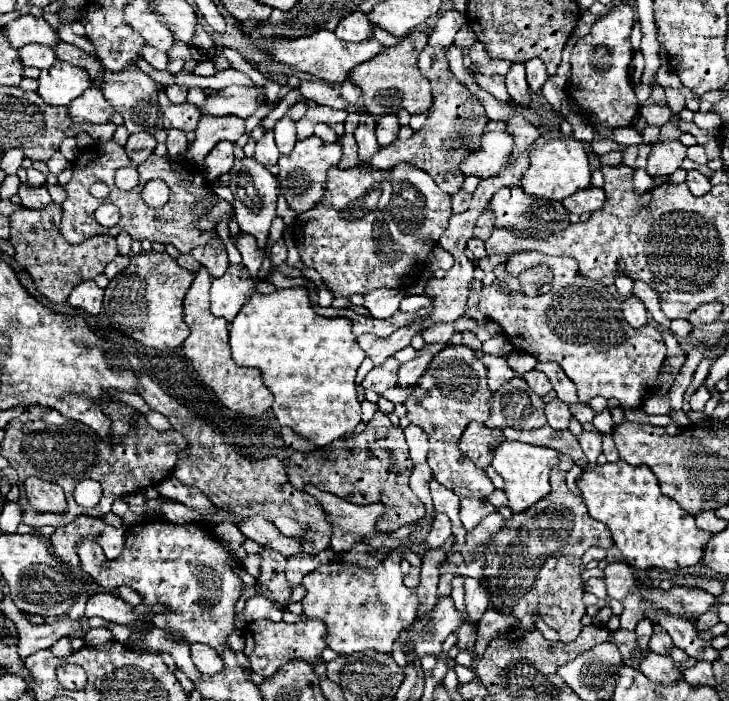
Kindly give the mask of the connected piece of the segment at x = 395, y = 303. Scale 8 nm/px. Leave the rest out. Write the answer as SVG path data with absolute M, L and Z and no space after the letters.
M376 290L364 296L364 306L374 318L388 318L398 310L402 298L404 290Z

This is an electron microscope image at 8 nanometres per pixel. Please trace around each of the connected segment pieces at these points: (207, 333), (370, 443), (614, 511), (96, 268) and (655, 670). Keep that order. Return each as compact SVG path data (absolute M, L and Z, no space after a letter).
M204 268L196 272L196 278L184 298L184 322L190 326L190 336L184 340L182 350L192 362L192 368L198 372L200 380L214 390L218 400L244 416L260 416L272 406L272 394L264 388L260 372L254 368L240 368L230 356L229 323L224 318L216 318L210 312L210 282L212 278Z
M376 412L366 430L352 440L338 438L322 450L294 452L288 460L288 480L296 490L304 490L304 484L314 484L316 488L336 494L352 504L384 504L386 510L378 518L376 528L390 534L404 524L418 522L426 514L424 504L408 486L412 468L414 464L408 456L408 444L402 428L394 426L382 412Z
M618 460L614 464L604 464L596 466L592 470L584 470L582 478L576 482L578 490L582 492L582 498L590 510L590 516L604 522L608 530L612 532L614 544L626 558L626 562L632 568L664 568L664 570L680 570L694 566L702 560L704 554L704 544L712 538L710 532L698 530L694 518L686 514L676 500L664 496L660 492L658 480L652 474L648 466L630 466L624 460Z
M54 202L40 210L18 208L14 214L10 214L10 244L16 250L14 258L30 274L40 294L52 302L64 302L76 284L102 274L104 268L118 256L116 240L112 236L98 235L80 244L66 242L58 226L60 218L62 206Z
M648 650L648 654L640 660L640 672L652 680L652 682L672 682L672 680L680 680L682 672L674 666L674 660L670 656L662 656L656 654L652 650Z

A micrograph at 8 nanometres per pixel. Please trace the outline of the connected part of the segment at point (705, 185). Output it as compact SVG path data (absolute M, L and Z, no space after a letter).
M688 170L686 186L694 196L704 196L710 192L710 180L706 176L702 176L698 170Z

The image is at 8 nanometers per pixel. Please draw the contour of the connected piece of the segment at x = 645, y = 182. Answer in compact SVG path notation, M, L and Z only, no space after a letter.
M639 169L633 177L633 187L637 194L642 194L653 188L654 179L644 170Z

